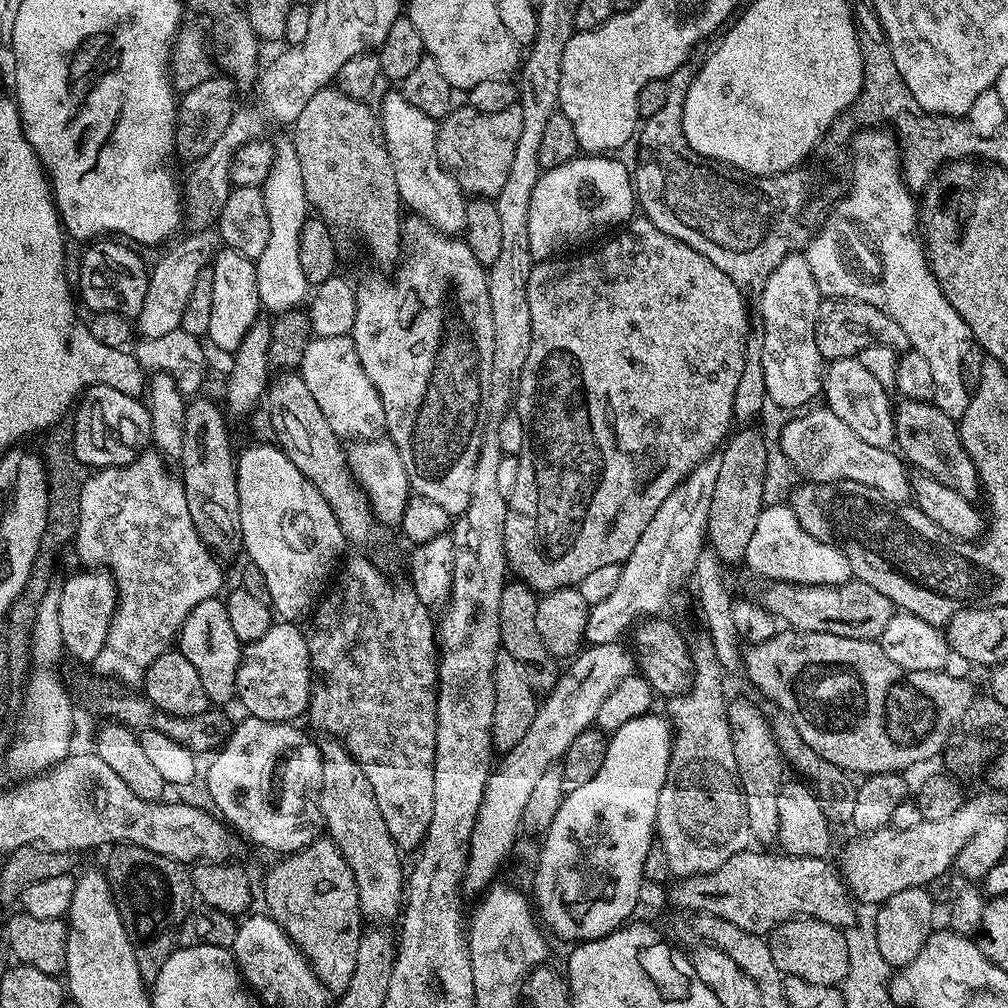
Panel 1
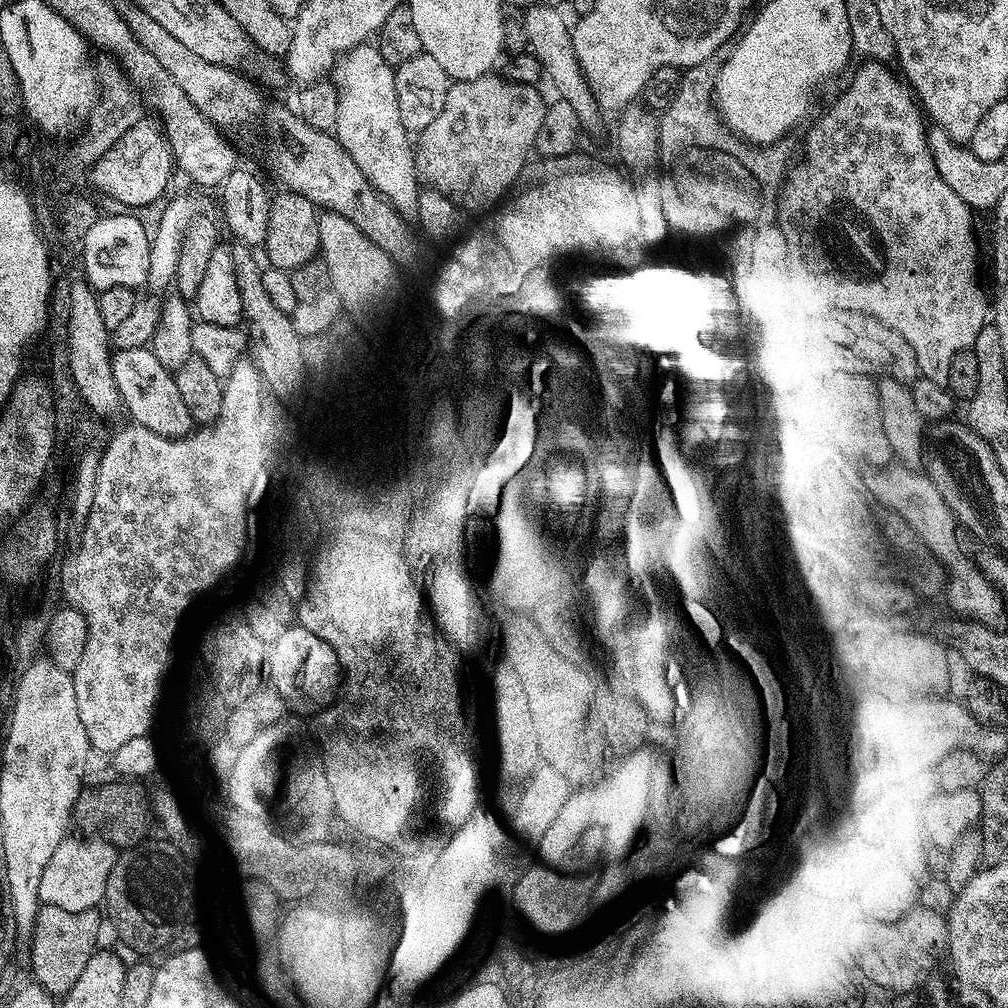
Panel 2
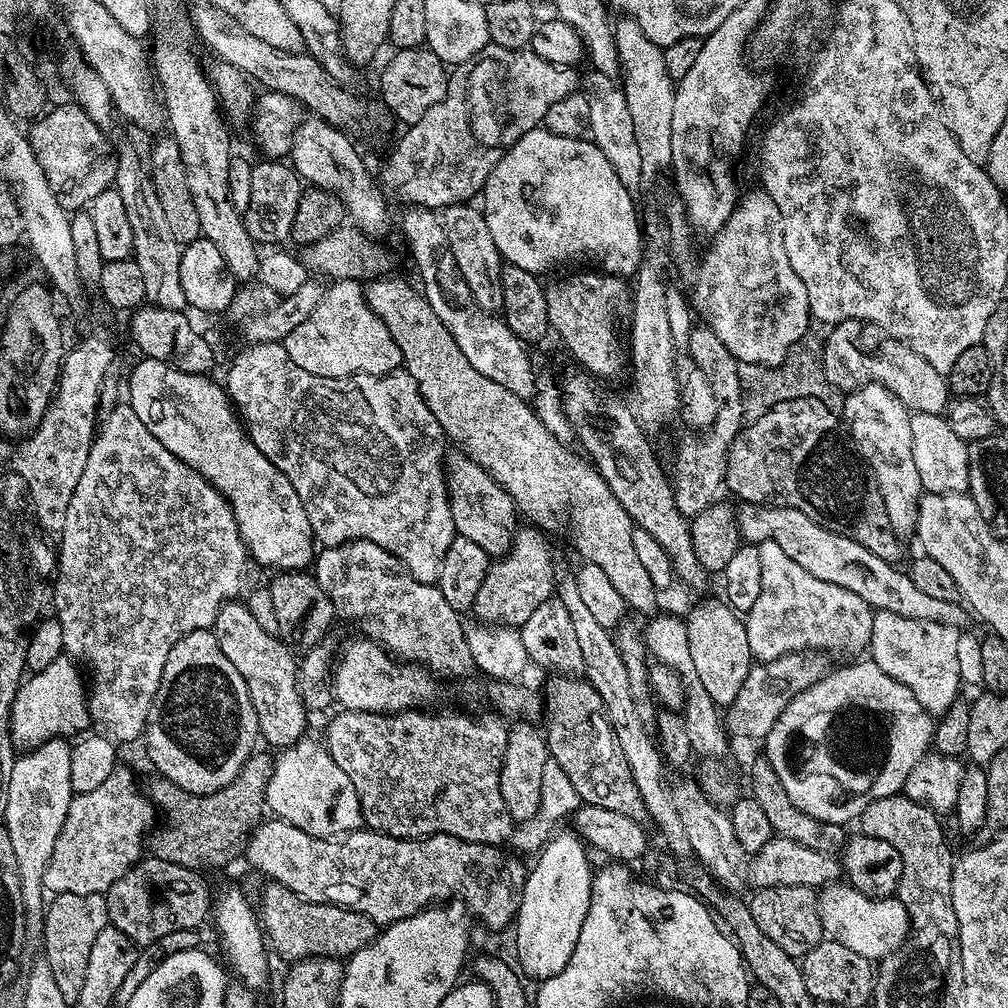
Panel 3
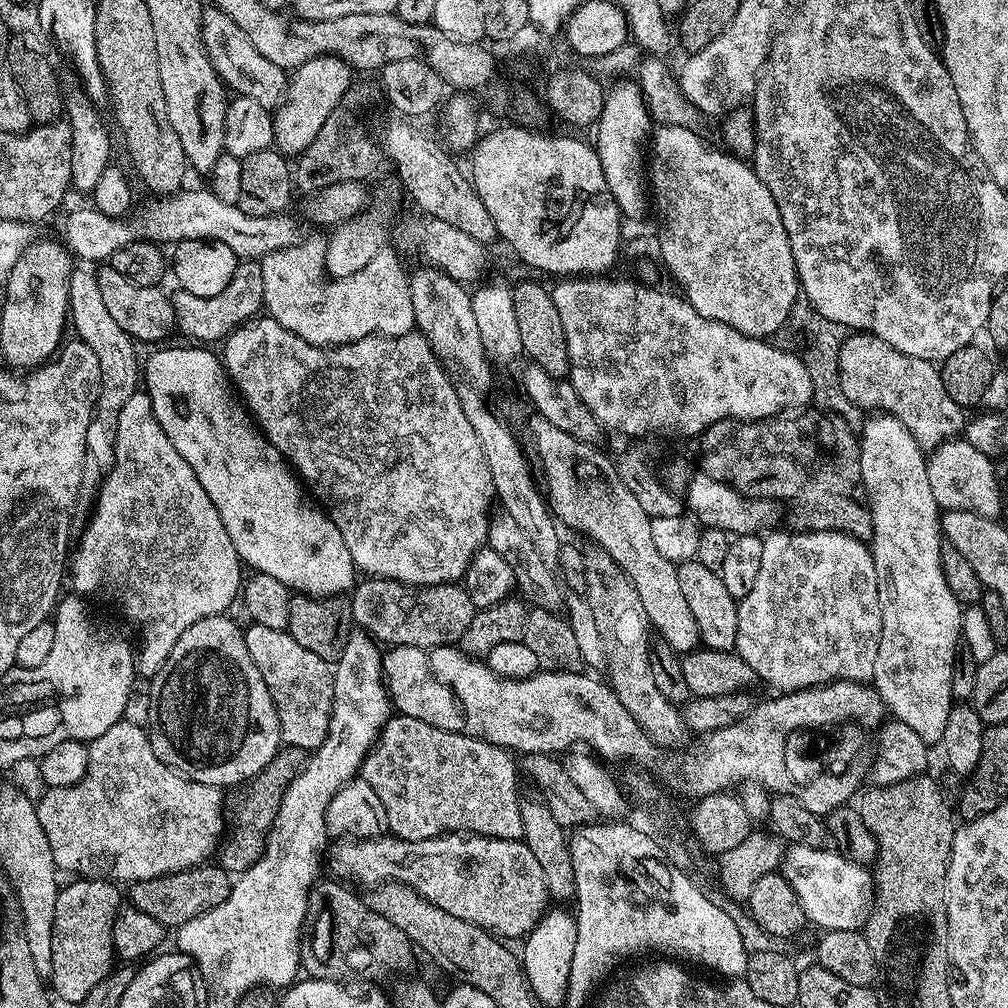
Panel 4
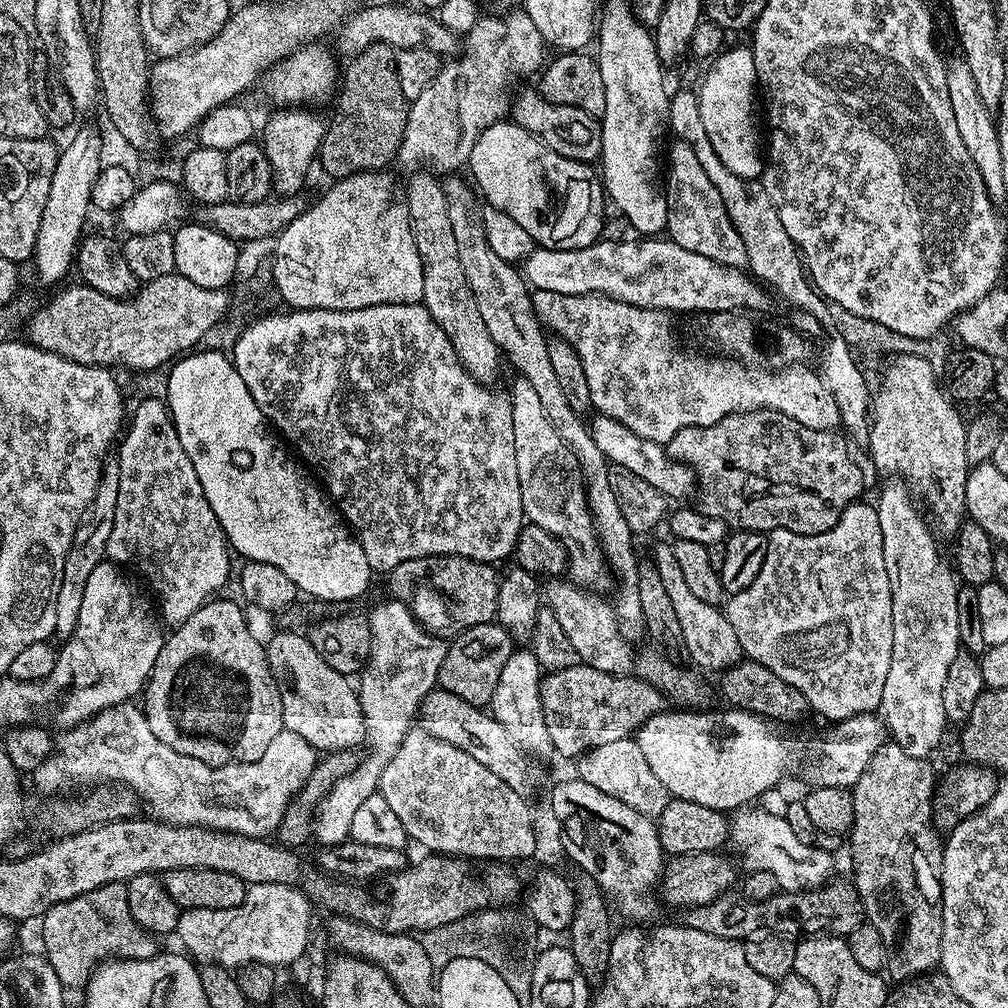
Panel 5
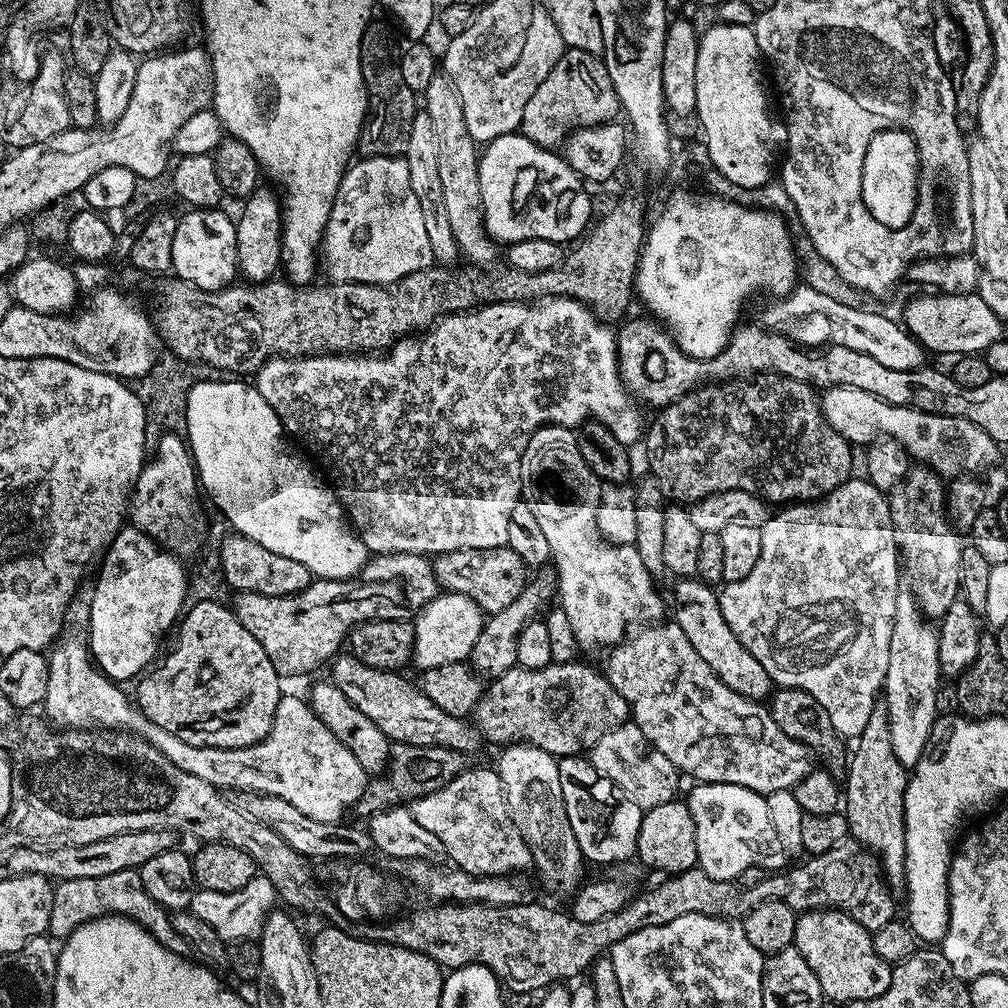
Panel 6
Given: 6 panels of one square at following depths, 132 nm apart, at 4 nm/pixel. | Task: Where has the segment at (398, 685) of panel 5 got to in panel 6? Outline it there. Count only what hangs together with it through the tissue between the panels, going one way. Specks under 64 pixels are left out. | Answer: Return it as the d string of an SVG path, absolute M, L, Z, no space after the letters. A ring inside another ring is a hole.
M445 591L437 594L414 617L411 663L423 670L467 661L474 650L474 642L478 642L478 634L482 634L485 619L483 609L462 593Z

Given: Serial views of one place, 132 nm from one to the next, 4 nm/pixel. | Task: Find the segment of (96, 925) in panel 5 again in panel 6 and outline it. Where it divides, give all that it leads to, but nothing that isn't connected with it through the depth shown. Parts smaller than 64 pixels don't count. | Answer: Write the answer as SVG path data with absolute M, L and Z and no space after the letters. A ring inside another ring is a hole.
M137 869L117 870L115 874L102 874L102 878L70 878L59 881L53 887L48 923L48 932L53 937L66 938L78 926L97 920L100 916L128 916L140 923L154 938L158 938L162 946L174 949L181 947L180 935L178 930L174 930L168 909L146 894L146 886L142 886L142 878Z

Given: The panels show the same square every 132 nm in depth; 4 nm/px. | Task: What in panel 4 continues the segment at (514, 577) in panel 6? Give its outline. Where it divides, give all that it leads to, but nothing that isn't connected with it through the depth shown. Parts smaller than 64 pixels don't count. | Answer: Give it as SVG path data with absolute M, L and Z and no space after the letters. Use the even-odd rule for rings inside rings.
M384 577L361 579L353 587L350 606L353 623L374 640L386 646L406 645L418 649L447 647L457 643L478 611L463 585L435 584L415 590L407 589L398 580Z

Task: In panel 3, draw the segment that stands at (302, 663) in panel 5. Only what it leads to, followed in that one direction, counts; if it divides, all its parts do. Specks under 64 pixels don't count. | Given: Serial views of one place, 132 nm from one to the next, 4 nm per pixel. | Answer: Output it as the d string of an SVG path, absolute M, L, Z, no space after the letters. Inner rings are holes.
M244 602L223 604L216 615L214 631L218 646L222 646L222 654L226 654L230 662L234 662L235 669L246 682L250 702L258 714L263 743L273 744L276 750L283 750L305 739L304 727L308 724L310 712L300 696L298 660L296 656L292 657L293 649L279 635L262 630Z

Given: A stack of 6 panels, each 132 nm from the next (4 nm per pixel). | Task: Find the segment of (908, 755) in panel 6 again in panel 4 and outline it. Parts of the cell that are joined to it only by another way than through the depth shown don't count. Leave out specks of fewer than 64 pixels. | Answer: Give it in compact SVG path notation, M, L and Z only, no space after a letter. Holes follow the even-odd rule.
M887 414L869 415L864 421L864 428L859 432L858 441L864 493L868 495L868 506L872 510L872 561L880 573L878 598L882 614L882 634L871 683L882 698L885 709L895 719L910 726L910 730L914 730L918 738L932 746L935 745L935 740L936 743L943 741L946 718L950 718L950 710L954 707L951 674L956 650L962 644L962 605L958 598L954 598L942 570L942 509L930 491L925 449L912 437L910 430L906 430L906 426L898 422L898 418Z

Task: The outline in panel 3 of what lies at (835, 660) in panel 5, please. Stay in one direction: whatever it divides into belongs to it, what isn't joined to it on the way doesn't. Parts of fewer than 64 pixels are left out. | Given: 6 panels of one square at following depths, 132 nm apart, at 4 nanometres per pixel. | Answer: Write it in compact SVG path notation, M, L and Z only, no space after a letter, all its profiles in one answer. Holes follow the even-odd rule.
M767 540L758 547L762 554L762 594L758 594L758 602L754 602L744 620L746 638L750 638L750 650L757 661L782 658L791 652L860 652L871 645L874 609L858 598L854 590L845 590L842 586L822 582L822 578L814 578L814 574L806 574L794 558L782 551L778 542Z

